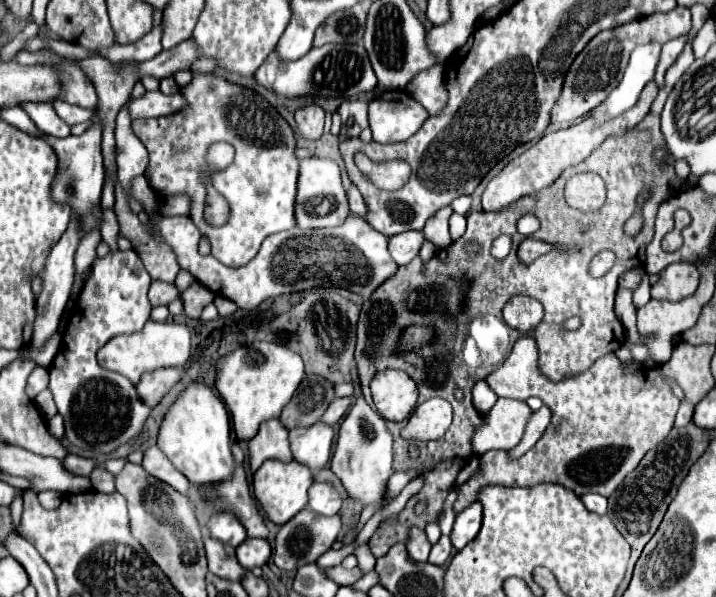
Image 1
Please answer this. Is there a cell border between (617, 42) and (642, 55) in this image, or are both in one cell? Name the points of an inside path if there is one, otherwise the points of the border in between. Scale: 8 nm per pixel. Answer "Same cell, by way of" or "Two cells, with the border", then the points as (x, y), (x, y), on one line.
Two cells, with the border (606, 98), (620, 84), (625, 68), (629, 63), (631, 52), (639, 44), (646, 44), (650, 41), (657, 41), (658, 43), (662, 44)

